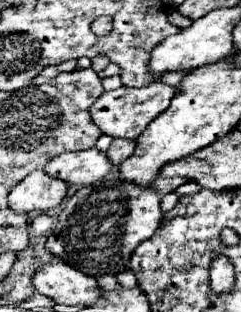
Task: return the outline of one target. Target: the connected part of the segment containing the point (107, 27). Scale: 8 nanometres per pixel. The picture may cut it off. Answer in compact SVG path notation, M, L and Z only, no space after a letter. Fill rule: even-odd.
M110 16L97 17L97 20L91 24L91 28L93 28L93 34L97 34L97 36L109 34L112 30L112 19Z

